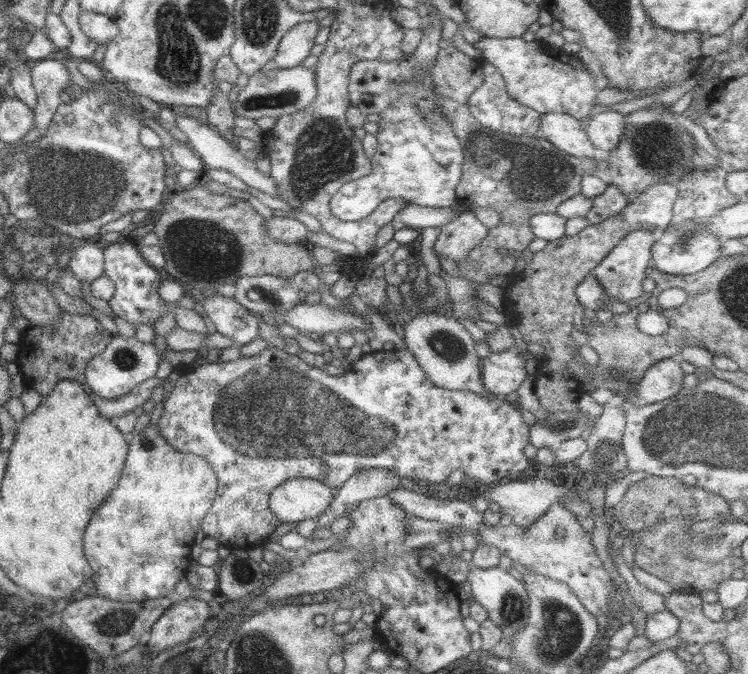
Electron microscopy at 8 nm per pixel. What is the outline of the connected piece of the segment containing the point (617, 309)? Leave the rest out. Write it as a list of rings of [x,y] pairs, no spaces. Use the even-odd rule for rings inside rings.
[[[590,274],[586,275],[586,279],[578,285],[575,296],[584,309],[591,311],[603,308],[612,311],[614,315],[622,315],[631,310],[628,304],[616,301],[615,298],[607,298],[607,295],[604,295],[602,288],[600,288],[600,282]]]

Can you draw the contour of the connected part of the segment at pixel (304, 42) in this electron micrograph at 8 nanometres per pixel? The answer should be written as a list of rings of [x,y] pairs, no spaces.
[[[318,20],[301,22],[292,27],[278,43],[278,52],[270,59],[267,68],[292,68],[300,65],[310,55],[319,29],[320,21]]]

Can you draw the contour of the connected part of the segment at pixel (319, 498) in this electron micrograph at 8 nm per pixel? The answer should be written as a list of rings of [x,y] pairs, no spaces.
[[[293,478],[278,485],[268,499],[272,514],[283,522],[300,522],[322,516],[334,491],[327,484],[309,478]]]

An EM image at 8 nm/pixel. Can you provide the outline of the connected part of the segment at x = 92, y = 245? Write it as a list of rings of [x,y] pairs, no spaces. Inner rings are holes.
[[[96,240],[80,242],[72,251],[69,269],[80,282],[98,279],[103,273],[103,249]]]

